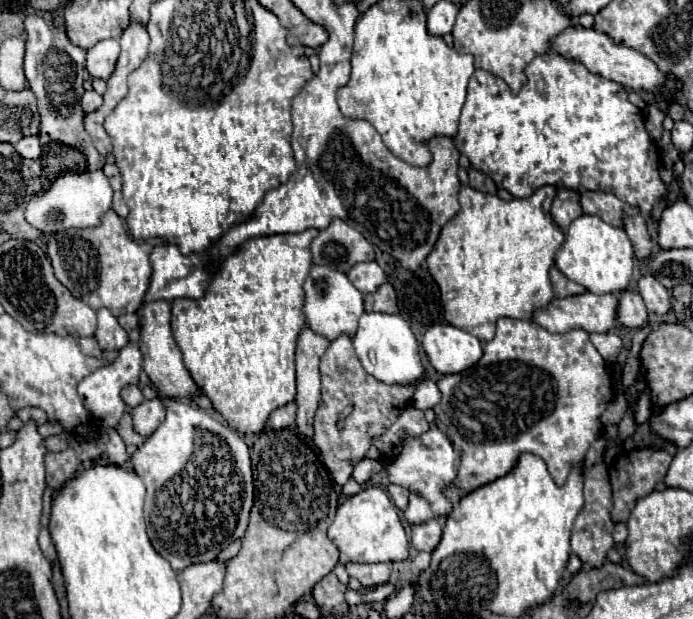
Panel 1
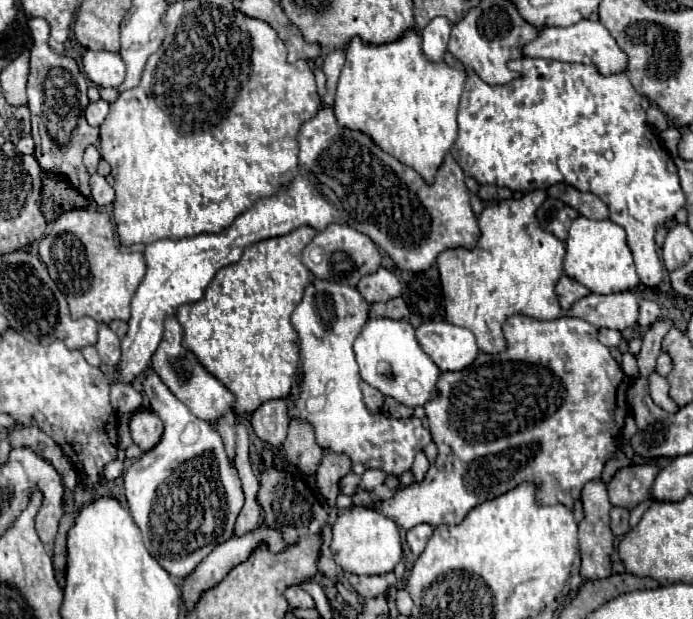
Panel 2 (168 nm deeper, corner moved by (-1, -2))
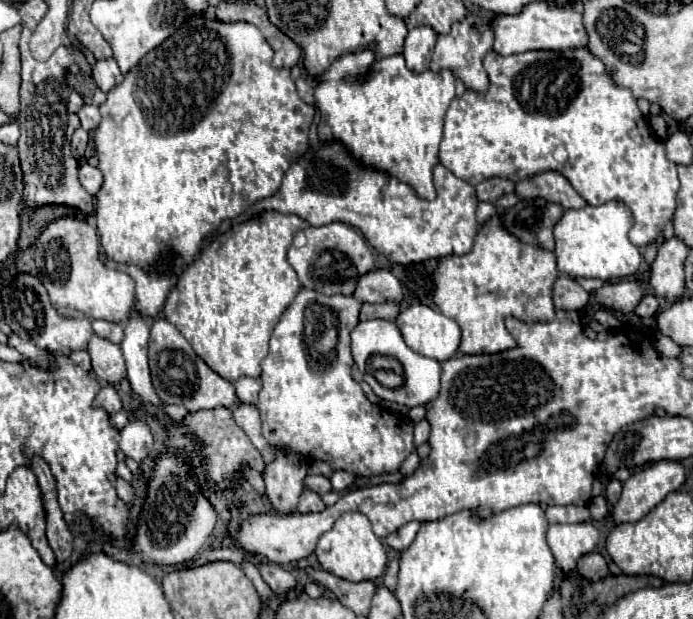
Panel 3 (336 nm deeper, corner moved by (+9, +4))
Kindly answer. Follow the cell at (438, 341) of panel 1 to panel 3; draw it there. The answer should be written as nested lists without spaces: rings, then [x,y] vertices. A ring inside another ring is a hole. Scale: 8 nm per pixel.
[[[417,304],[405,308],[397,316],[395,324],[401,328],[401,334],[405,336],[409,348],[437,362],[449,360],[459,350],[461,344],[459,324],[429,306]]]

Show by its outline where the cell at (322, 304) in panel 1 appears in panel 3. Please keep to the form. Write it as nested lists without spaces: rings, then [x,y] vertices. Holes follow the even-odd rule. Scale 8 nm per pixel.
[[[301,288],[295,300],[281,314],[281,320],[271,336],[269,354],[261,362],[263,388],[259,392],[257,406],[261,412],[263,436],[271,446],[289,448],[305,458],[325,460],[335,470],[347,470],[357,476],[375,476],[399,470],[405,456],[415,450],[413,424],[409,420],[405,424],[395,414],[371,404],[351,376],[353,358],[349,352],[349,332],[359,322],[359,308],[361,302],[357,302],[353,296],[327,296],[317,290]]]

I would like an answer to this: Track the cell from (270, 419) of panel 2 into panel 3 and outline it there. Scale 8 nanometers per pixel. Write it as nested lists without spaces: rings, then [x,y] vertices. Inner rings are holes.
[[[239,378],[235,382],[235,390],[237,390],[237,398],[241,404],[251,404],[257,406],[257,398],[259,398],[259,390],[261,390],[261,382],[255,378]]]

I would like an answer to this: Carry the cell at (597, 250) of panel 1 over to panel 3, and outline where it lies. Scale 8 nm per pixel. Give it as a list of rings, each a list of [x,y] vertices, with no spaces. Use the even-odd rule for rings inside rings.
[[[609,202],[603,206],[585,206],[567,210],[555,224],[555,256],[557,268],[571,278],[625,278],[639,270],[641,254],[627,238],[633,220],[623,204]]]

